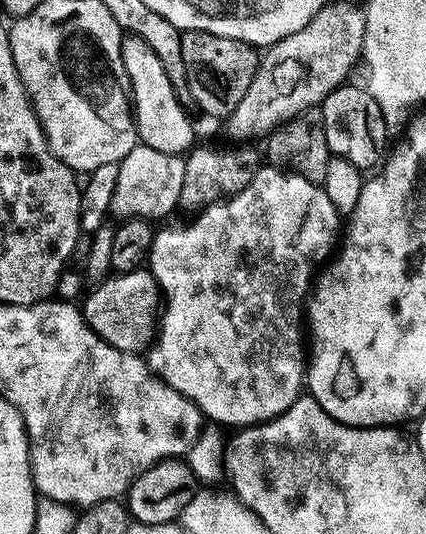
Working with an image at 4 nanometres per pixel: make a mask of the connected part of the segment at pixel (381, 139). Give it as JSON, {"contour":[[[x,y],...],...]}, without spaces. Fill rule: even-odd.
{"contour":[[[345,82],[339,88],[333,89],[322,102],[321,119],[325,130],[325,142],[332,156],[340,156],[353,162],[353,166],[360,170],[368,170],[367,168],[373,167],[375,163],[378,165],[384,159],[389,148],[389,143],[387,144],[389,129],[381,114],[381,106],[373,102],[366,87],[359,85],[358,88],[351,83]]]}

